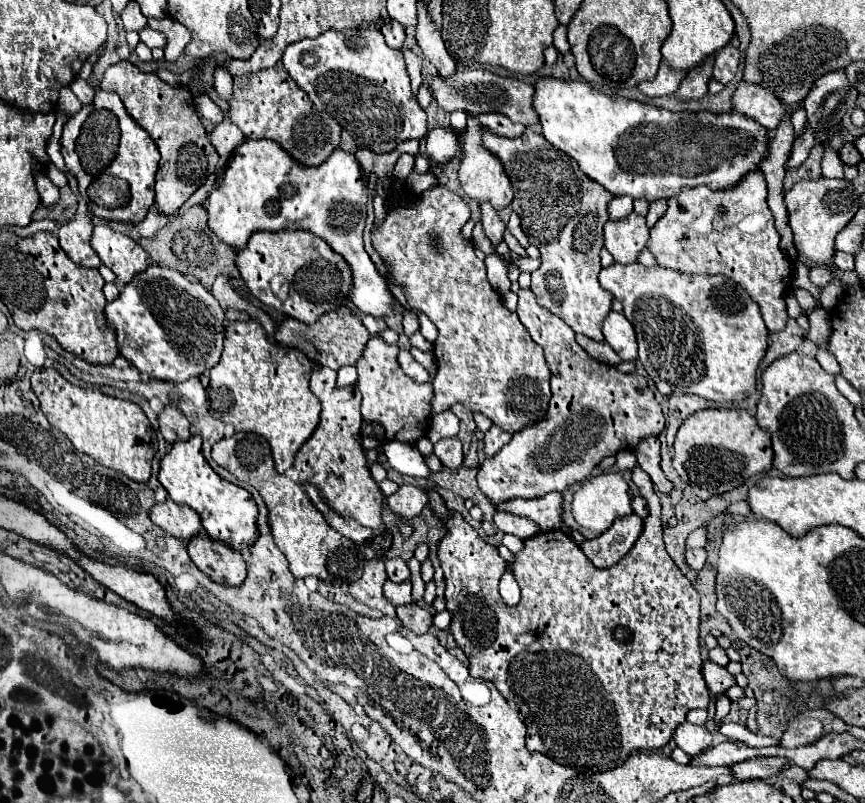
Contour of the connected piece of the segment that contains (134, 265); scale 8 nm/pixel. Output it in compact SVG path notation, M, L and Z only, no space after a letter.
M107 223L93 227L91 247L99 255L101 263L107 265L121 283L131 281L135 273L141 273L149 265L145 249L125 233L113 231Z

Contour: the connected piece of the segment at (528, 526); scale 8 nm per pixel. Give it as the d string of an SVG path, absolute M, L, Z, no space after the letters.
M497 511L495 513L495 525L505 531L505 533L511 533L515 537L521 537L523 541L533 537L535 533L541 533L539 531L539 525L535 525L535 521L529 521L525 517L517 517L517 515L511 515L507 511Z

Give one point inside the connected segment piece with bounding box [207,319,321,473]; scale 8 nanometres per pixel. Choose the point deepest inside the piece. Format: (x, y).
(257, 386)

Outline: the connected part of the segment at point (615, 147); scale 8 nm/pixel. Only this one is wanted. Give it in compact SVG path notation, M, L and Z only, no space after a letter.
M541 79L535 85L533 107L541 119L543 137L557 149L571 155L583 173L593 181L603 185L613 195L631 195L633 199L645 199L653 203L657 199L671 199L681 189L693 189L707 185L713 191L725 191L743 181L749 173L761 171L761 161L769 153L769 131L751 121L749 117L737 113L673 113L659 109L655 105L643 105L633 99L603 95L593 91L589 83L579 81L559 81L559 79Z

